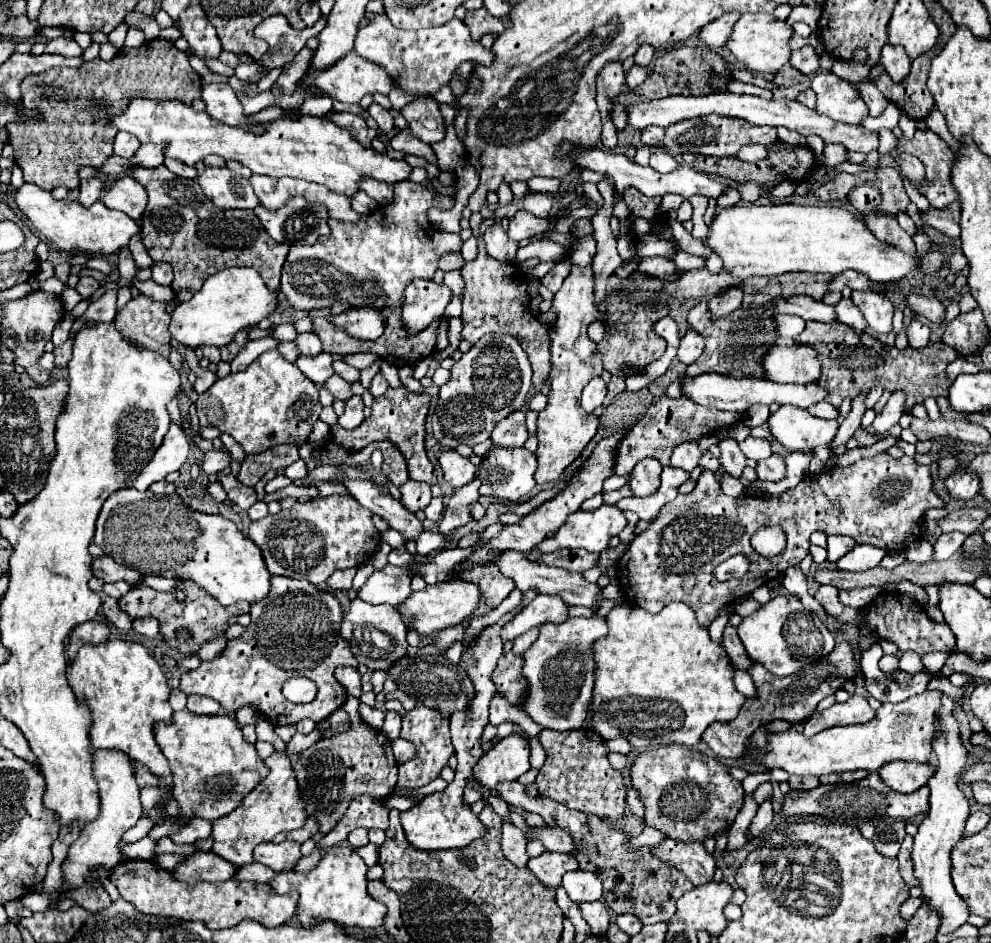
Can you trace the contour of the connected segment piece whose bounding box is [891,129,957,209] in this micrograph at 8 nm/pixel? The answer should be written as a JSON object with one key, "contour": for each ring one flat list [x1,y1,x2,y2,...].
{"contour":[[917,129,911,141,899,139,891,151,893,157,903,153,915,155,925,165,925,189,921,191,937,209,957,201,957,191,951,183,951,169,955,165,953,151,931,129]]}

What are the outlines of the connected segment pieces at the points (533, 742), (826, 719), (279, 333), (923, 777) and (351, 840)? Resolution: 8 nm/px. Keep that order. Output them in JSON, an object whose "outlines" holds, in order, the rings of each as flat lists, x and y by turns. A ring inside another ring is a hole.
{"outlines":[[[538,737,529,740,529,747,531,747,529,759,530,765,532,768,539,770,546,760,546,752,539,742]],[[853,695,845,703,835,703,833,707,825,711,815,711,811,719,805,723,805,737,813,737,823,729,837,727,837,725,855,725,855,723,867,723,875,717,875,709,869,707,865,697]],[[292,323,279,325,273,330,273,337,279,339,280,342,294,341,297,334]],[[893,761,883,765,877,771,885,785,899,793,913,793,919,787,927,785,931,775,935,773,935,765,931,763,911,763,911,761]],[[355,829,355,831,351,831,349,837,347,837,347,843,349,843,351,847,355,847,355,849,367,845,367,843,369,843,369,839,367,839,367,829]]]}

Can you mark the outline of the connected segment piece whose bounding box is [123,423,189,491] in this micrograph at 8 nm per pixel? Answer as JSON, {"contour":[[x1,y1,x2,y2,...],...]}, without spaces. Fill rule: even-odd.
{"contour":[[171,423,159,451,155,451,155,455,149,459,147,467,143,467,143,471,135,477,135,481,129,481,123,489,137,489,137,491,147,491,151,487,151,483,165,479,165,475,179,471,179,467,185,463,189,453,189,439,187,433]]}

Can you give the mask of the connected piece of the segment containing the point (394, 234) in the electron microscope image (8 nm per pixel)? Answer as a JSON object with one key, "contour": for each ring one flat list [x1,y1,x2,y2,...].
{"contour":[[413,181,395,183,395,203,377,207,365,221,335,221,331,219,331,235,321,237,311,247,291,247,289,255,285,259,283,271,281,271,281,291,287,297,287,301,301,311,311,309,325,309,327,297,335,297,339,301,349,301,351,307,375,307,375,309,391,309,399,307,403,301,403,291,413,279,433,279,433,273,437,269,437,261,443,253,459,251,463,241,459,233,445,233,435,229,429,219,427,211,431,207,453,207,455,199,439,195,433,187,423,187]]}

